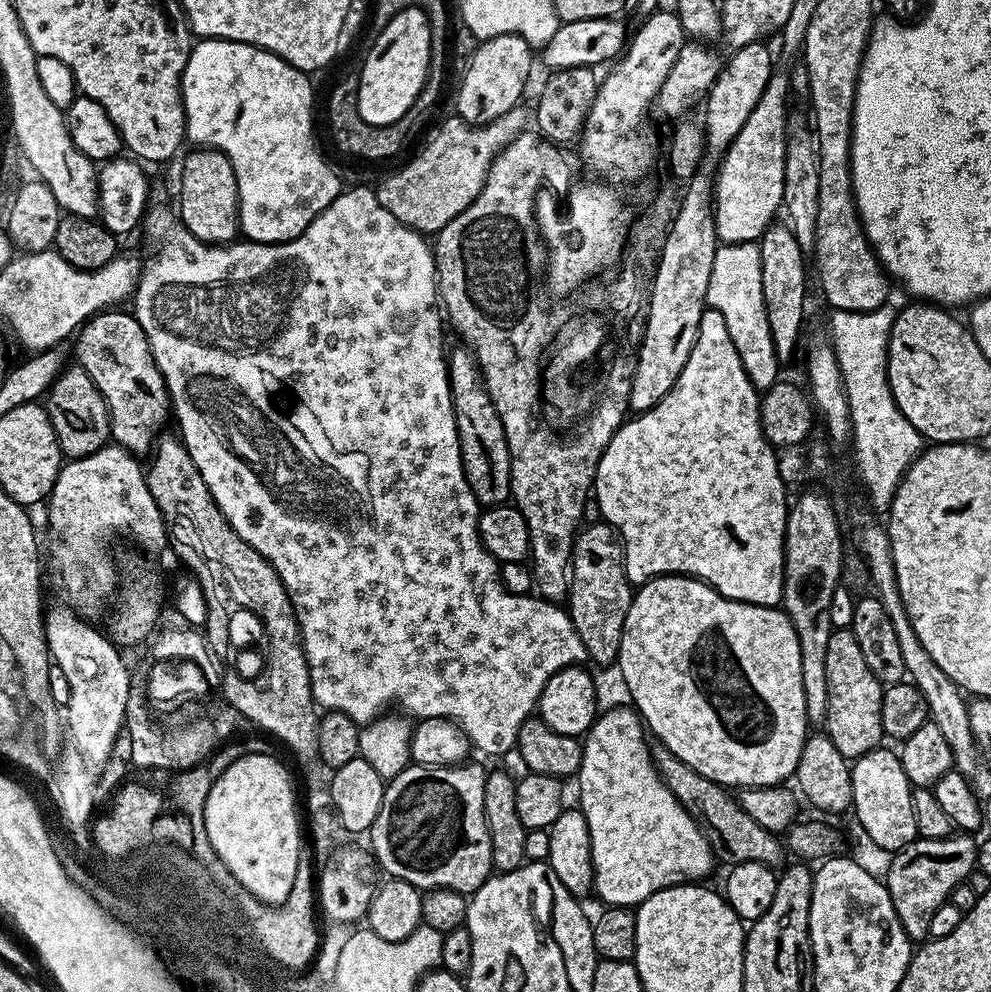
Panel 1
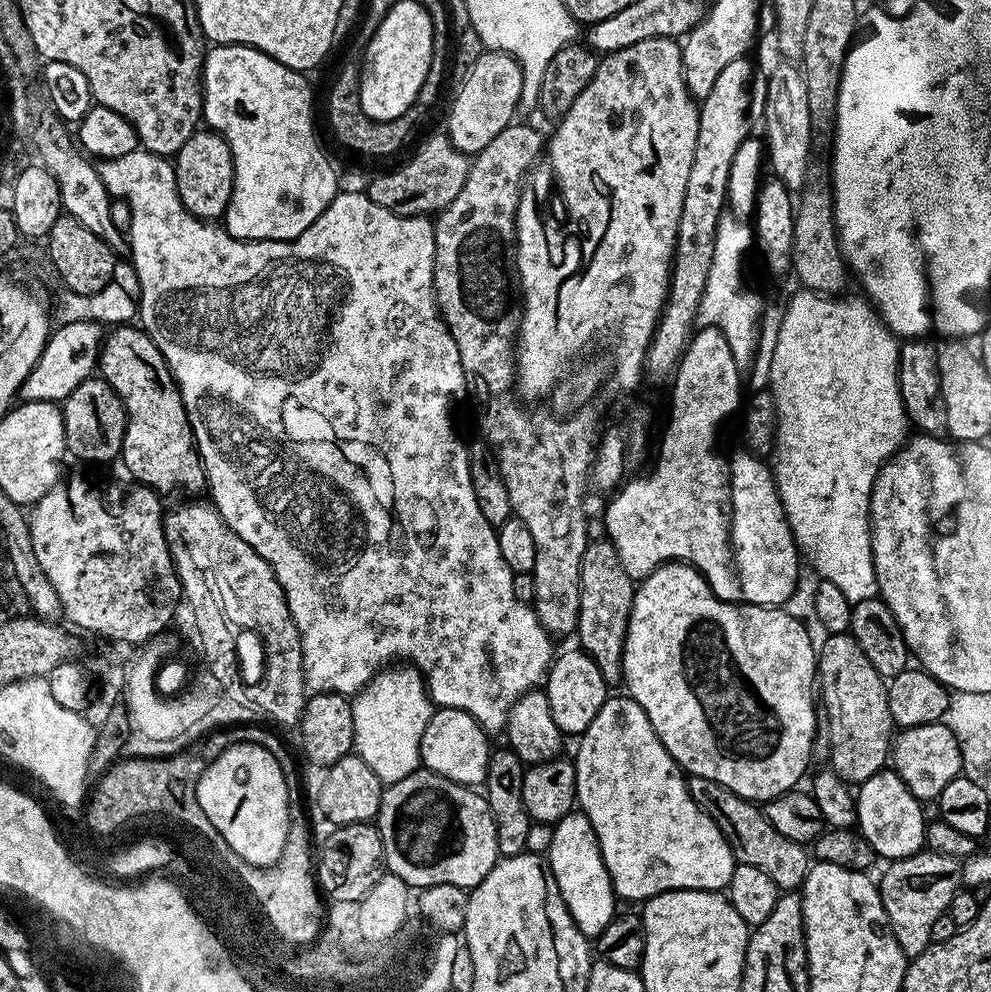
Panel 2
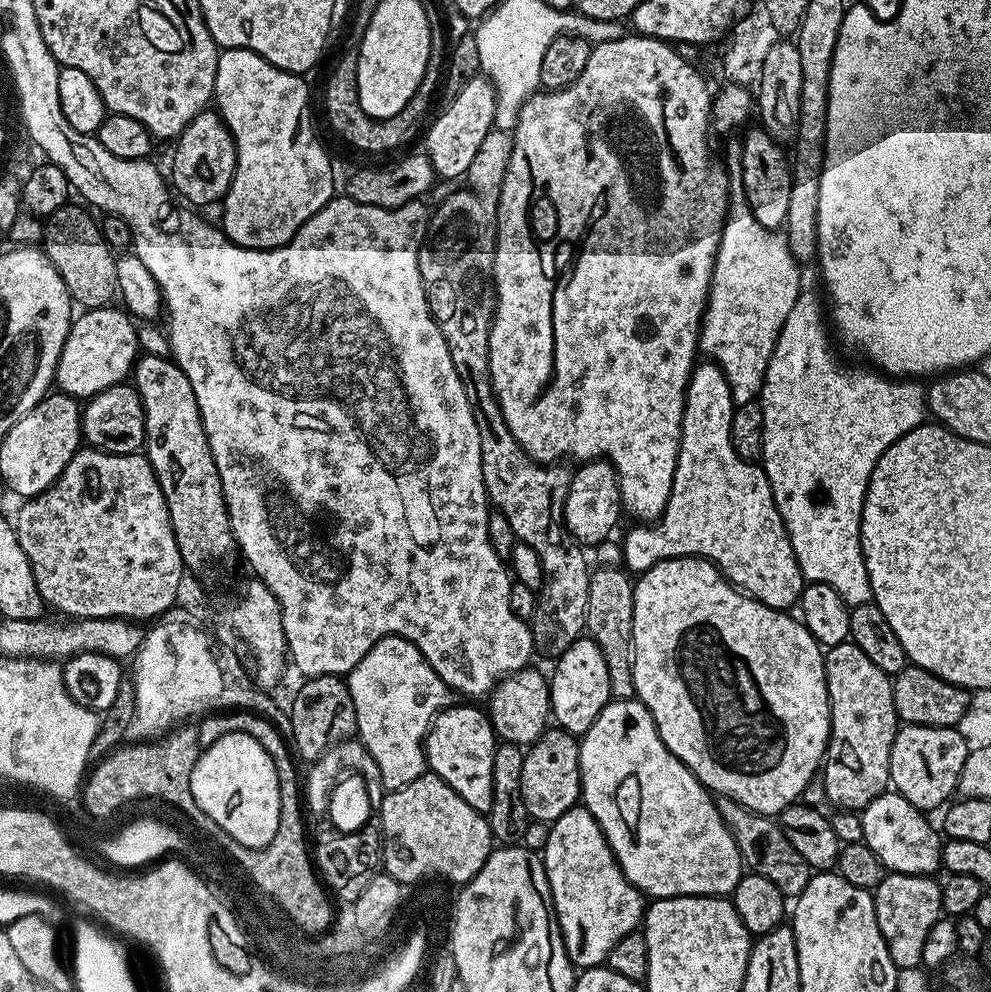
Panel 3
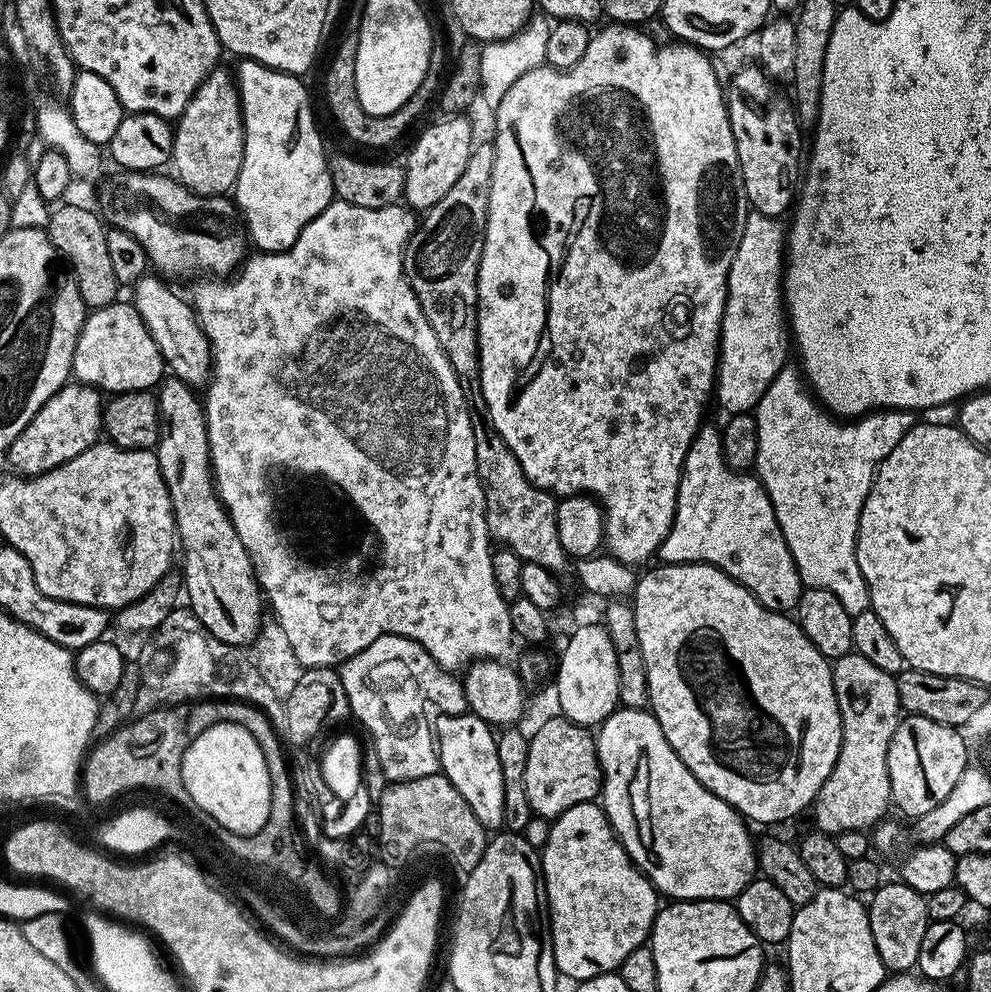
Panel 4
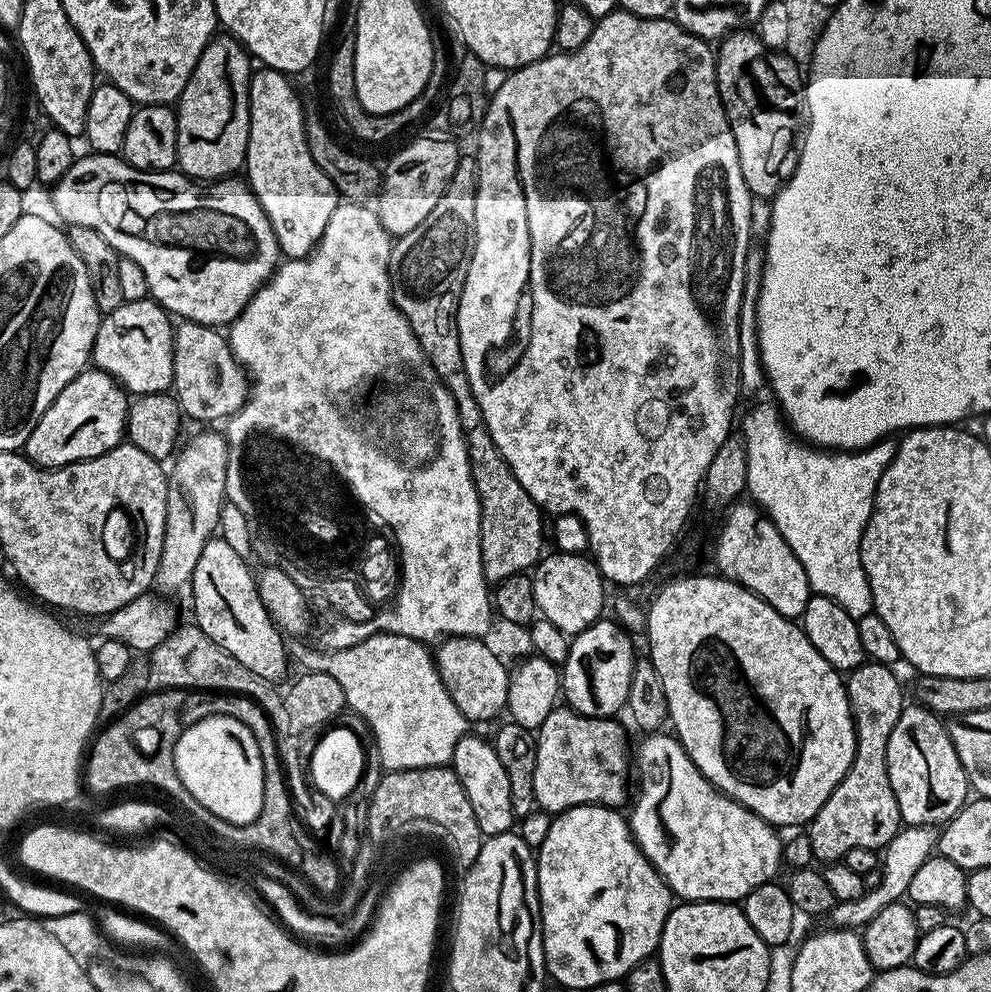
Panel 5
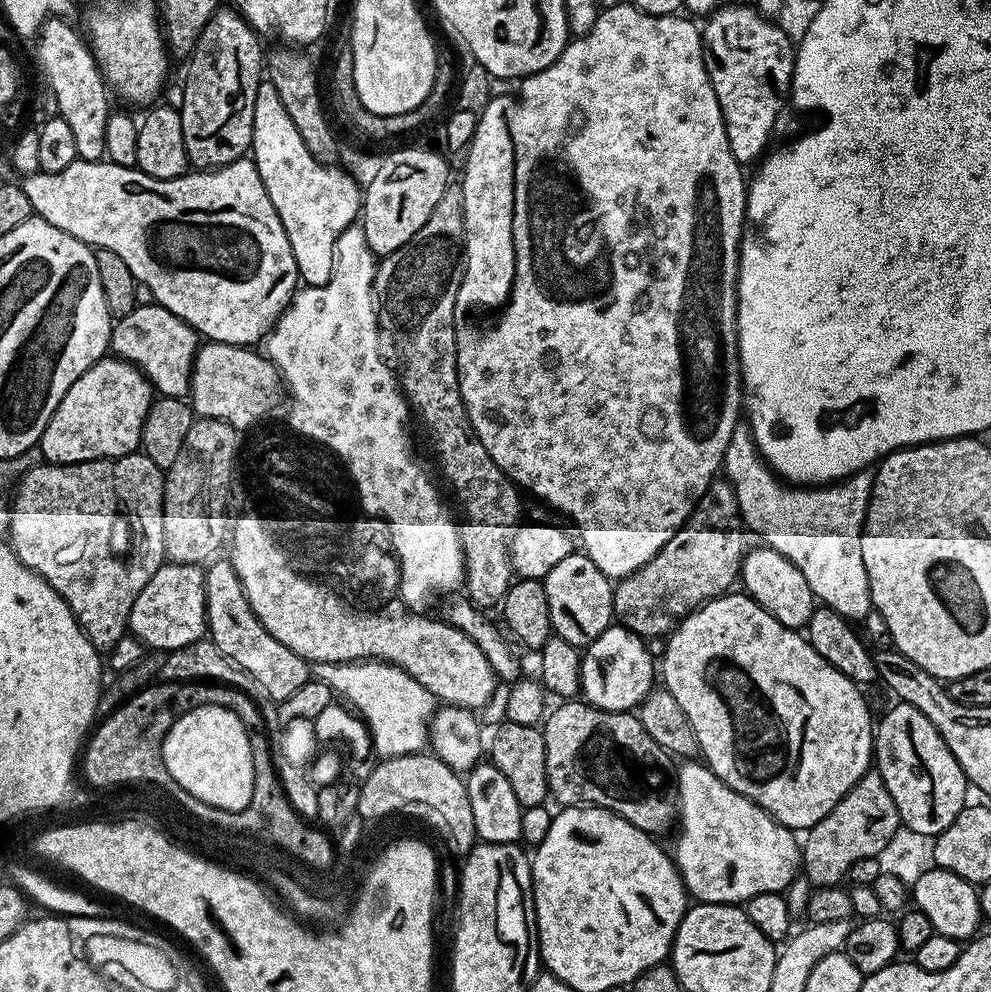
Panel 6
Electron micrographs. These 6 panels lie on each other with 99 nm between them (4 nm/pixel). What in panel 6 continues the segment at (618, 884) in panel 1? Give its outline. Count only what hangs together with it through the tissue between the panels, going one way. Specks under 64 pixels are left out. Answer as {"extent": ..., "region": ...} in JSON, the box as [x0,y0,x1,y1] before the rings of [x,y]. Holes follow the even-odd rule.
{"extent":[674,758,802,905],"region":[[[688,758],[674,776],[675,787],[680,787],[680,804],[678,800],[678,824],[680,820],[680,837],[676,840],[676,852],[674,851],[674,863],[680,870],[680,876],[684,880],[684,886],[688,890],[689,897],[693,901],[702,904],[735,904],[743,905],[754,894],[766,894],[767,892],[784,892],[797,873],[802,868],[802,848],[798,843],[798,836],[793,829],[787,828],[785,824],[779,824],[771,814],[764,808],[759,808],[753,800],[735,792],[726,782],[722,782],[705,766],[699,759]]]}

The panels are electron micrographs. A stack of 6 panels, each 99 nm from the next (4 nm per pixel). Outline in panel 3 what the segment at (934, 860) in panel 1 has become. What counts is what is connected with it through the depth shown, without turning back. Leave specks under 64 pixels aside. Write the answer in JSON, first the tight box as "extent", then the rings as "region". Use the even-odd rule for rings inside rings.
{"extent":[874,872,942,969],"region":[[[888,872],[881,884],[874,890],[878,930],[886,938],[890,958],[894,958],[897,969],[918,968],[923,965],[922,950],[926,947],[926,934],[930,926],[942,919],[941,881],[932,876],[915,876],[901,872]]]}

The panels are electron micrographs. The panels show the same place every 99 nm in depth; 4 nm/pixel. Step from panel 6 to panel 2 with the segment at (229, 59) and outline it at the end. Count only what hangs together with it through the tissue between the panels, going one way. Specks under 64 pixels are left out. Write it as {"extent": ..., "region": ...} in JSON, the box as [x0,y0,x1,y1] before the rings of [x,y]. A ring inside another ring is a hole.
{"extent":[174,130,232,221],"region":[[[197,130],[185,142],[182,150],[176,153],[174,167],[176,169],[176,185],[178,186],[178,194],[182,198],[182,206],[186,206],[188,213],[200,220],[219,221],[228,208],[228,203],[232,200],[232,151],[227,140],[219,132]]]}

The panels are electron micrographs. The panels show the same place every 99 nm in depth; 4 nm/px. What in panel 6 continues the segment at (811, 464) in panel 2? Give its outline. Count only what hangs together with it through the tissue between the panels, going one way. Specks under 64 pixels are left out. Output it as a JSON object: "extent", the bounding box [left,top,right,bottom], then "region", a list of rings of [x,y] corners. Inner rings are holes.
{"extent":[722,426,873,622],"region":[[[738,426],[734,430],[734,434],[726,446],[722,472],[726,479],[734,486],[734,498],[738,498],[738,510],[744,520],[745,529],[747,529],[751,535],[753,532],[754,535],[761,536],[761,538],[764,539],[761,541],[763,541],[767,547],[778,550],[778,554],[782,554],[787,560],[794,562],[794,566],[798,566],[798,570],[802,570],[802,575],[806,578],[806,583],[810,585],[810,590],[816,595],[817,601],[819,601],[823,607],[834,610],[839,616],[843,616],[844,619],[849,622],[863,622],[866,618],[866,614],[873,611],[870,582],[866,578],[866,566],[862,562],[862,534],[864,533],[864,521],[868,519],[868,501],[872,499],[873,473],[868,470],[855,472],[846,480],[841,480],[835,484],[825,484],[823,486],[789,486],[768,467],[768,463],[764,461],[763,456],[760,455],[760,451],[756,448],[751,428],[747,426]]]}

